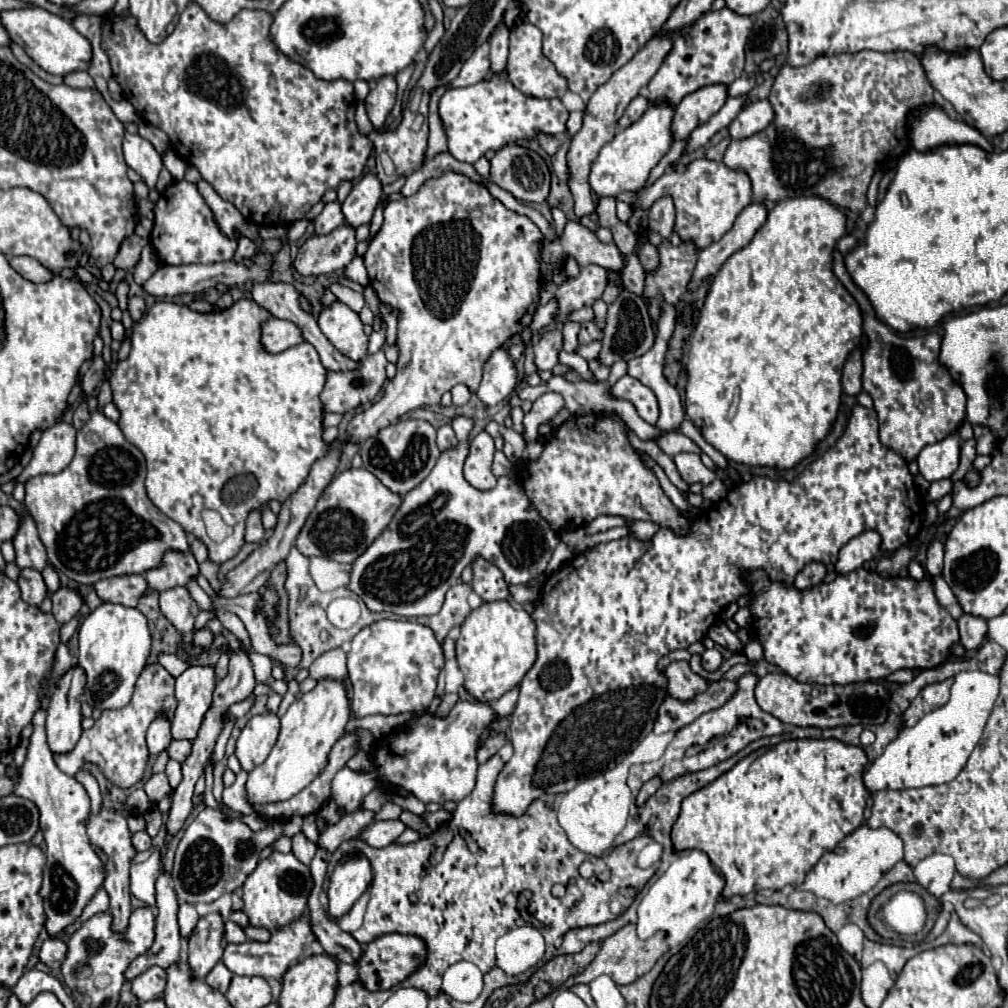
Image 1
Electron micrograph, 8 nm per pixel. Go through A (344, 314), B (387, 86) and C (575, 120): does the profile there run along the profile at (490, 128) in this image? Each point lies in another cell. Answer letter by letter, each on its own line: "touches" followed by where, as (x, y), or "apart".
A: apart
B: apart
C: touches (565, 124)

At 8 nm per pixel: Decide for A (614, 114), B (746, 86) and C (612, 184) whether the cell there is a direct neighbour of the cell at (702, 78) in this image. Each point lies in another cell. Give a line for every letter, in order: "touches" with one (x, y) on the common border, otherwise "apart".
A: touches (662, 61)
B: touches (735, 79)
C: touches (665, 101)

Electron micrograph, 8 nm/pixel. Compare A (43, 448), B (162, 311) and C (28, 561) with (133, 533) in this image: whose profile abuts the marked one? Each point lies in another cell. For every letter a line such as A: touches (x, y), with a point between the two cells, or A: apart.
A: touches (63, 468)
B: touches (144, 481)
C: touches (38, 534)

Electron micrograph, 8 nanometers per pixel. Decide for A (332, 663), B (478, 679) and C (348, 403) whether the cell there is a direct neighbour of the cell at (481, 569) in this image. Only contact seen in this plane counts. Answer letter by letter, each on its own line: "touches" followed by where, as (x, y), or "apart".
A: apart
B: touches (497, 600)
C: apart

